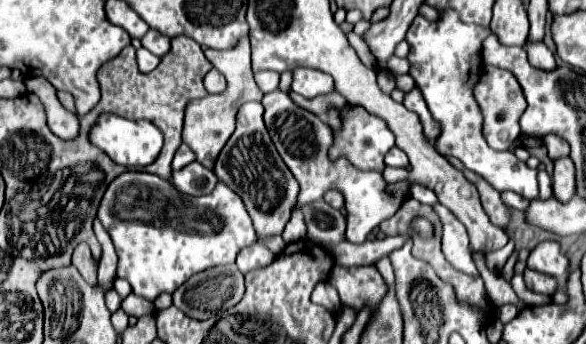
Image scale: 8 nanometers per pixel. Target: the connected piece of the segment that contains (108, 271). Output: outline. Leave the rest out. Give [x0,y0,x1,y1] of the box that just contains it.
[94,221,118,291]

